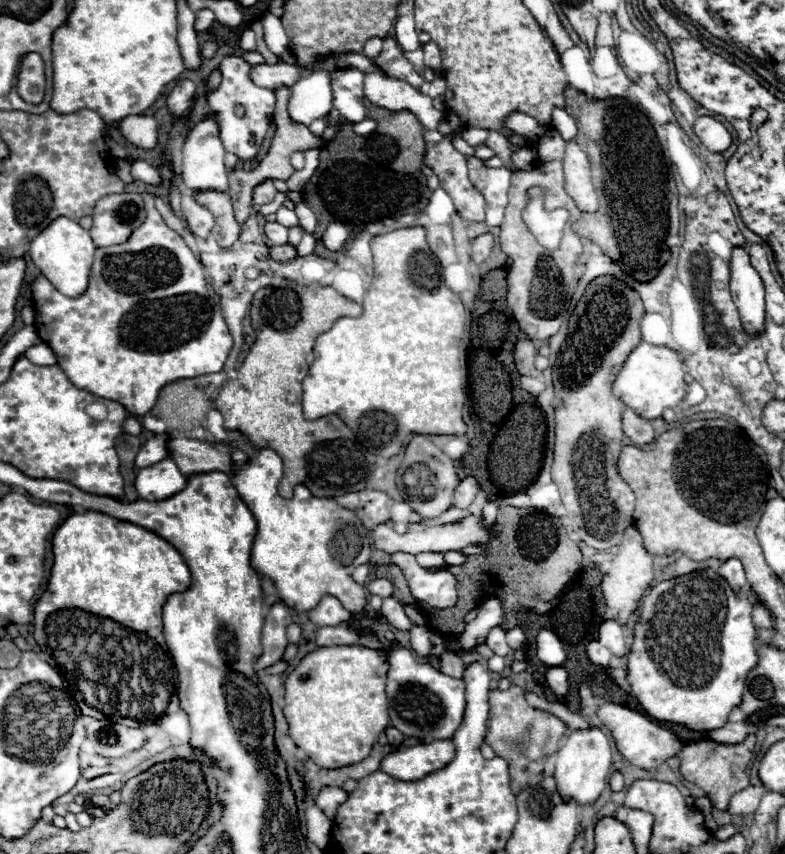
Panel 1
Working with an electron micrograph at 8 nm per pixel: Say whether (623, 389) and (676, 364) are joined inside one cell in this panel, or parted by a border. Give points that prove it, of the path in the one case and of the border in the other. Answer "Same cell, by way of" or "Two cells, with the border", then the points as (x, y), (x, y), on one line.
Same cell, by way of (650, 364)

